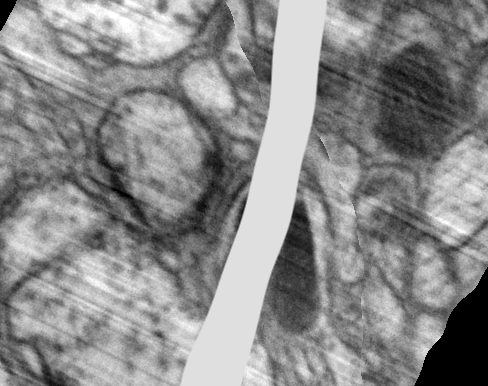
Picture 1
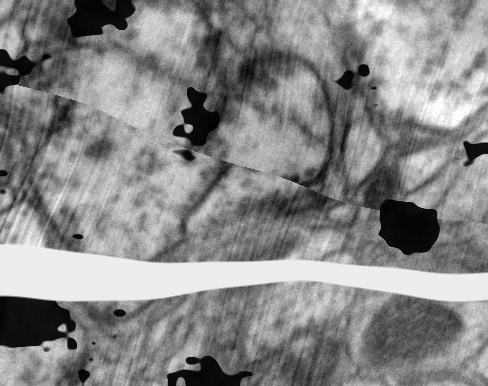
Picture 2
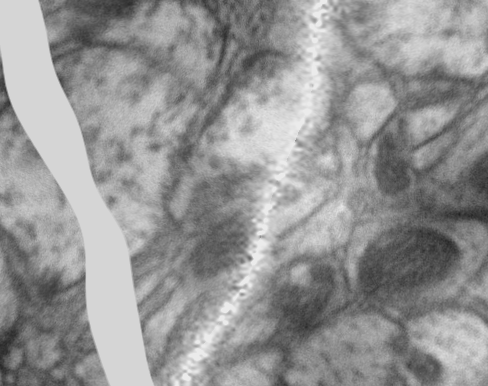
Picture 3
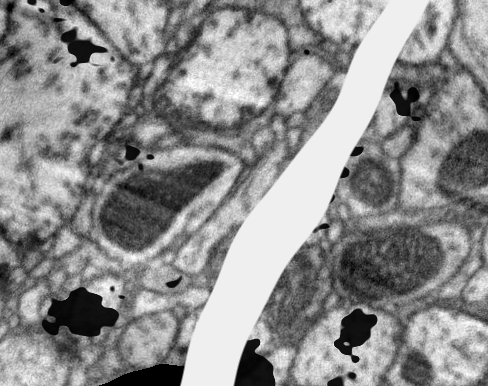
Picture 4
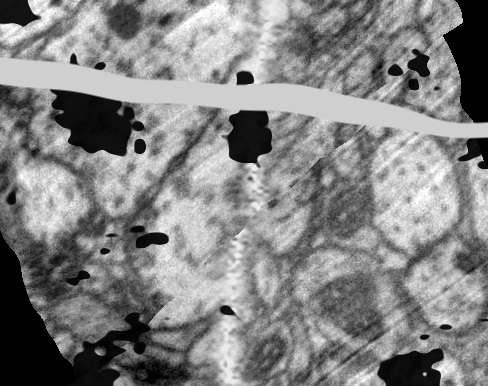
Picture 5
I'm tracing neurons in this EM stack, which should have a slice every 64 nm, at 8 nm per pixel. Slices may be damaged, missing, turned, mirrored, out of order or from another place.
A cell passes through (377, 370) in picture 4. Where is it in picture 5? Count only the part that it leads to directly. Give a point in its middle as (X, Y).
(412, 173)

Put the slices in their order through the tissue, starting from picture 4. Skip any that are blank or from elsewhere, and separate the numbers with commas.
4, 1, 3, 2, 5

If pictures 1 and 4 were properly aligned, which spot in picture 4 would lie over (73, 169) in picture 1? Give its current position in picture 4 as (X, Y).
(180, 3)

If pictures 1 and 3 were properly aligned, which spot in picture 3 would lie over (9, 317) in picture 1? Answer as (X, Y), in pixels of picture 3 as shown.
(70, 53)

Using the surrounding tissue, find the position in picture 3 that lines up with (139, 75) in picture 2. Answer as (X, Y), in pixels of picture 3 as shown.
(153, 69)

